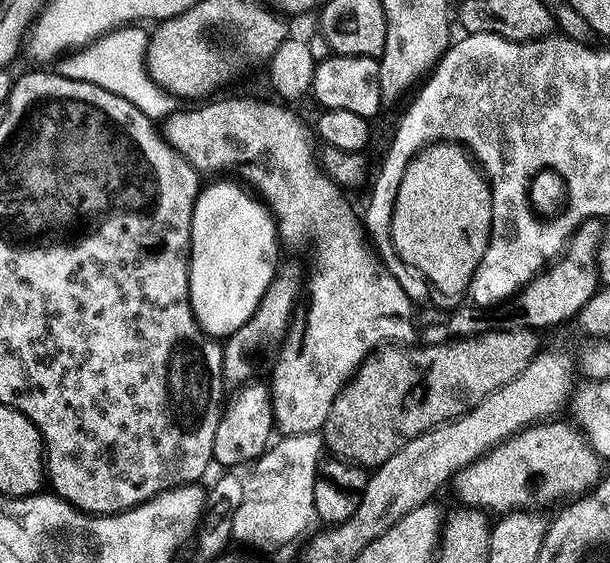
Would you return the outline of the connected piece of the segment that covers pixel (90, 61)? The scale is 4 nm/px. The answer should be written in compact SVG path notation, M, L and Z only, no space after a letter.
M129 24L109 31L84 48L80 48L79 51L71 52L55 60L52 70L58 76L68 77L70 80L86 81L88 84L98 85L99 88L106 89L107 92L116 93L118 96L124 97L126 101L130 101L136 109L141 109L142 112L146 113L148 119L162 121L169 117L173 111L177 110L178 101L168 91L162 90L149 76L145 65L145 53L148 51L149 32L147 30L144 31L140 27L143 26Z

